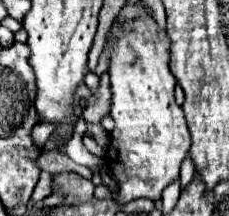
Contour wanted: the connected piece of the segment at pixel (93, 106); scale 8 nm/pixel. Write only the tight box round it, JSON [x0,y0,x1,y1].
[81,73,111,123]

